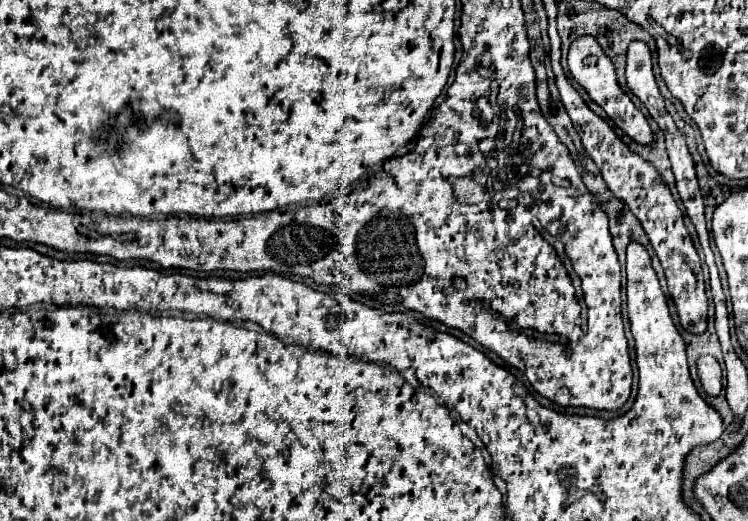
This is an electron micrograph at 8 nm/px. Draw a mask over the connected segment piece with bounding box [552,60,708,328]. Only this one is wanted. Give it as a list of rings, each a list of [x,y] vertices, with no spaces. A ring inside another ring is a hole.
[[[552,60],[552,70],[556,74],[556,86],[560,90],[562,104],[566,106],[566,112],[576,126],[580,140],[584,144],[584,150],[588,156],[594,160],[594,164],[600,168],[600,174],[608,188],[614,192],[618,200],[622,200],[632,214],[640,220],[644,232],[650,238],[650,244],[660,258],[660,264],[664,268],[666,280],[668,280],[668,290],[670,296],[678,308],[680,324],[684,328],[706,328],[706,312],[708,312],[708,298],[704,290],[704,278],[700,270],[700,258],[698,252],[694,250],[692,238],[684,226],[684,216],[682,210],[678,208],[676,200],[670,194],[670,188],[658,174],[658,170],[646,162],[642,156],[630,152],[630,148],[614,134],[614,130],[604,122],[600,116],[596,116],[580,98],[580,94],[574,90],[570,80],[566,78],[560,60]]]

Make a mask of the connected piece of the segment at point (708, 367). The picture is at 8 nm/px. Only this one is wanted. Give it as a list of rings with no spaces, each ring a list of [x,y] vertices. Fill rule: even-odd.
[[[698,360],[698,376],[704,390],[710,396],[718,396],[722,390],[722,370],[718,360]]]

